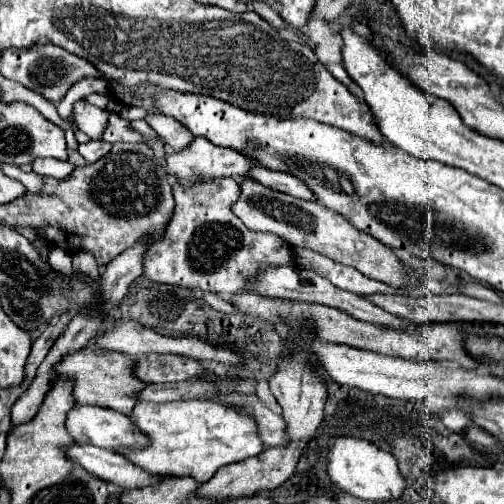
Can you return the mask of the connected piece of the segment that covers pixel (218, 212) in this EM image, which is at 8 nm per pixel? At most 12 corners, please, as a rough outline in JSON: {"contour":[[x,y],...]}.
{"contour":[[234,178],[180,188],[144,276],[236,294],[292,246],[232,212]]}

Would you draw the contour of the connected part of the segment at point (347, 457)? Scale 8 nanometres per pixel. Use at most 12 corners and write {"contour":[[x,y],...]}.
{"contour":[[332,438],[328,474],[344,492],[392,502],[406,480],[368,440]]}

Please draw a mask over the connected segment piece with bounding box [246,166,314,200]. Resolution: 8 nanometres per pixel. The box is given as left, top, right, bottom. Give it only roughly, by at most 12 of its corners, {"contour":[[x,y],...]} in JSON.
{"contour":[[254,166],[246,176],[294,198],[314,200],[308,186],[286,172]]}

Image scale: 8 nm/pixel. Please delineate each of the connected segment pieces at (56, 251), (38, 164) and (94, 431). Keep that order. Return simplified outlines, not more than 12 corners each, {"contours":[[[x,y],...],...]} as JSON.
{"contours":[[[52,248],[48,262],[64,276],[72,274],[72,254]],[[36,158],[36,174],[66,179],[74,169],[68,161]],[[76,404],[66,420],[78,444],[144,448],[126,414]]]}

